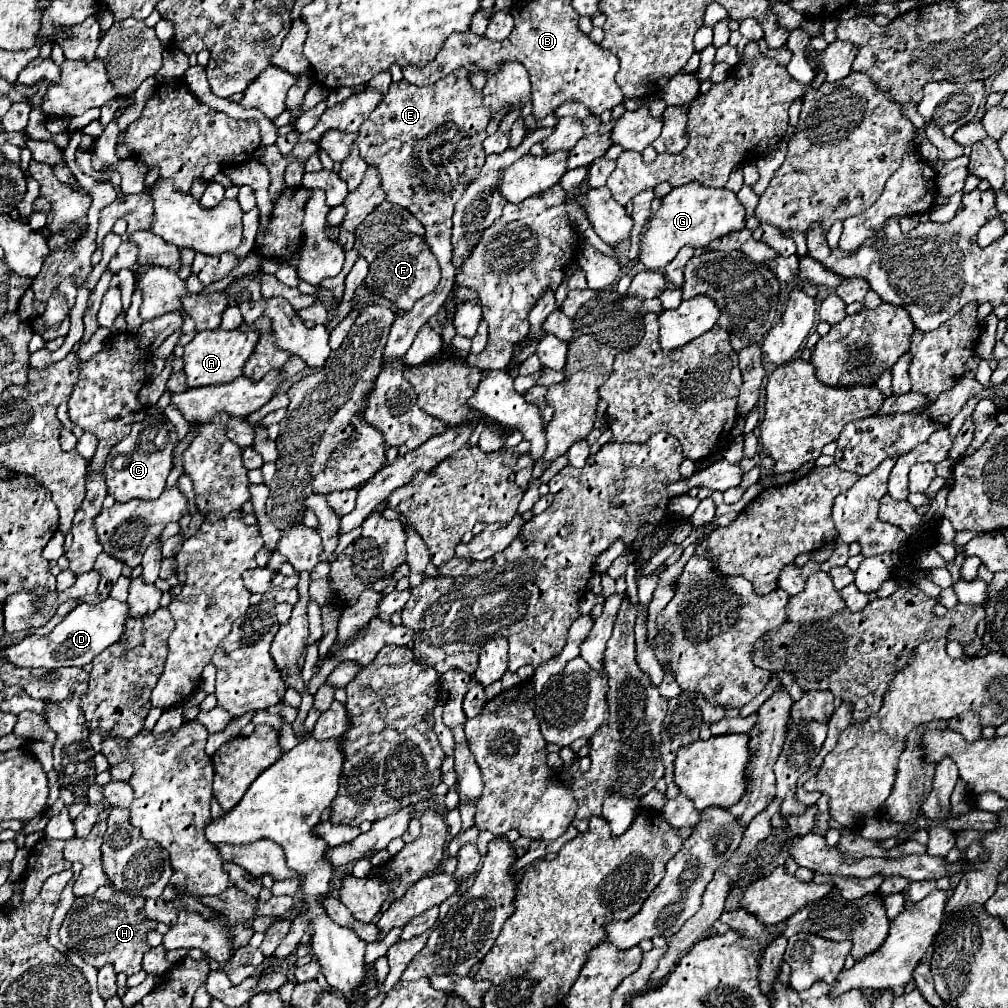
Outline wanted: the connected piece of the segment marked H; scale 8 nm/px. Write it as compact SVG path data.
M110 883L102 885L94 895L76 897L60 927L60 939L70 951L78 953L96 969L112 965L116 973L134 975L142 969L142 957L150 949L146 933L156 929L156 923L144 915L144 901L144 897L126 895Z

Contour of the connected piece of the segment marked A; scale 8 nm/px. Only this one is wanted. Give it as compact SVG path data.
M222 327L214 331L200 331L186 347L184 347L184 373L188 379L188 387L204 387L204 385L224 385L242 375L242 367L254 351L258 339L258 331L226 331Z

